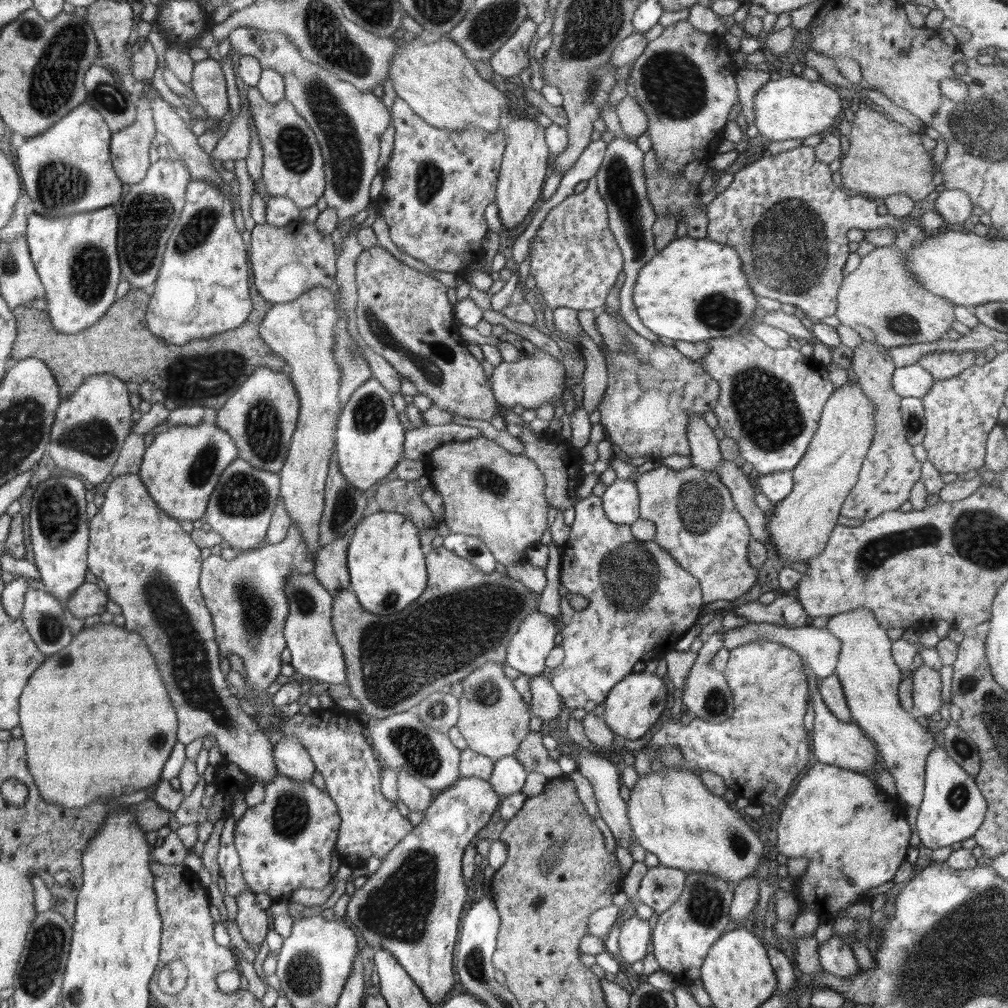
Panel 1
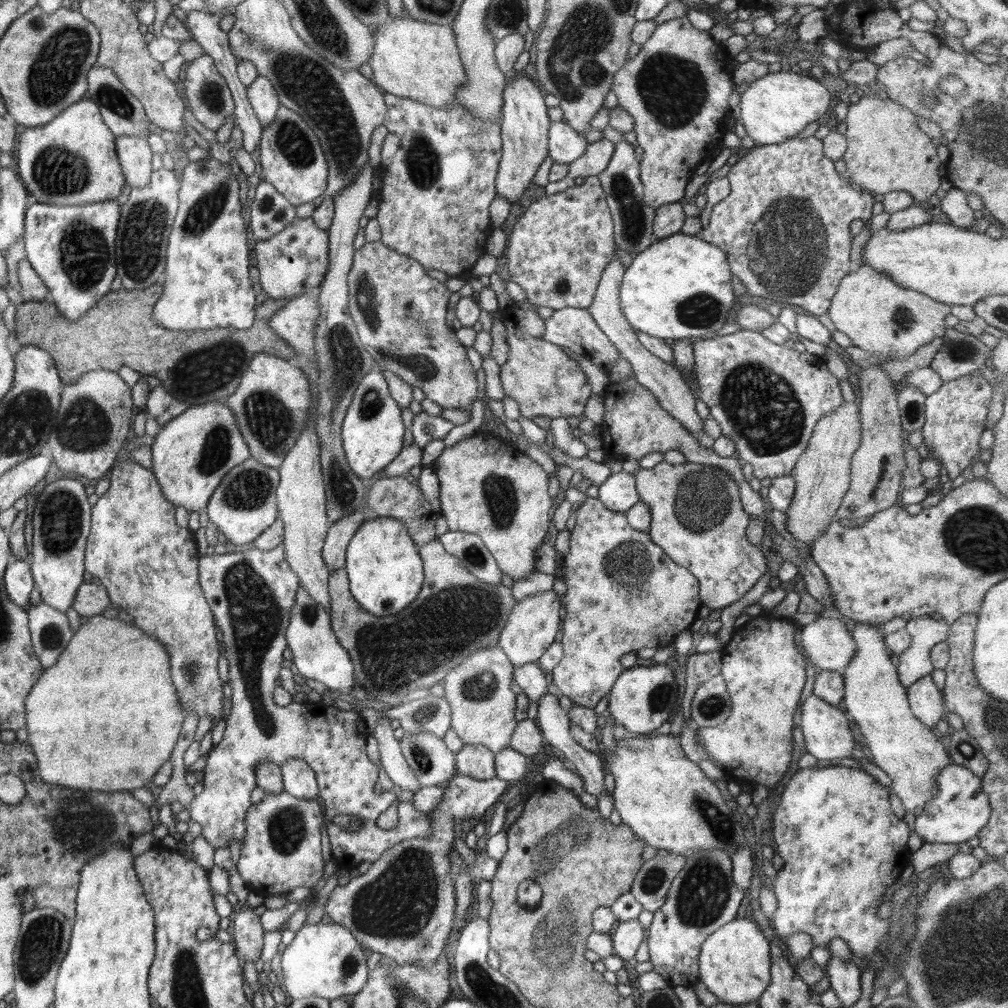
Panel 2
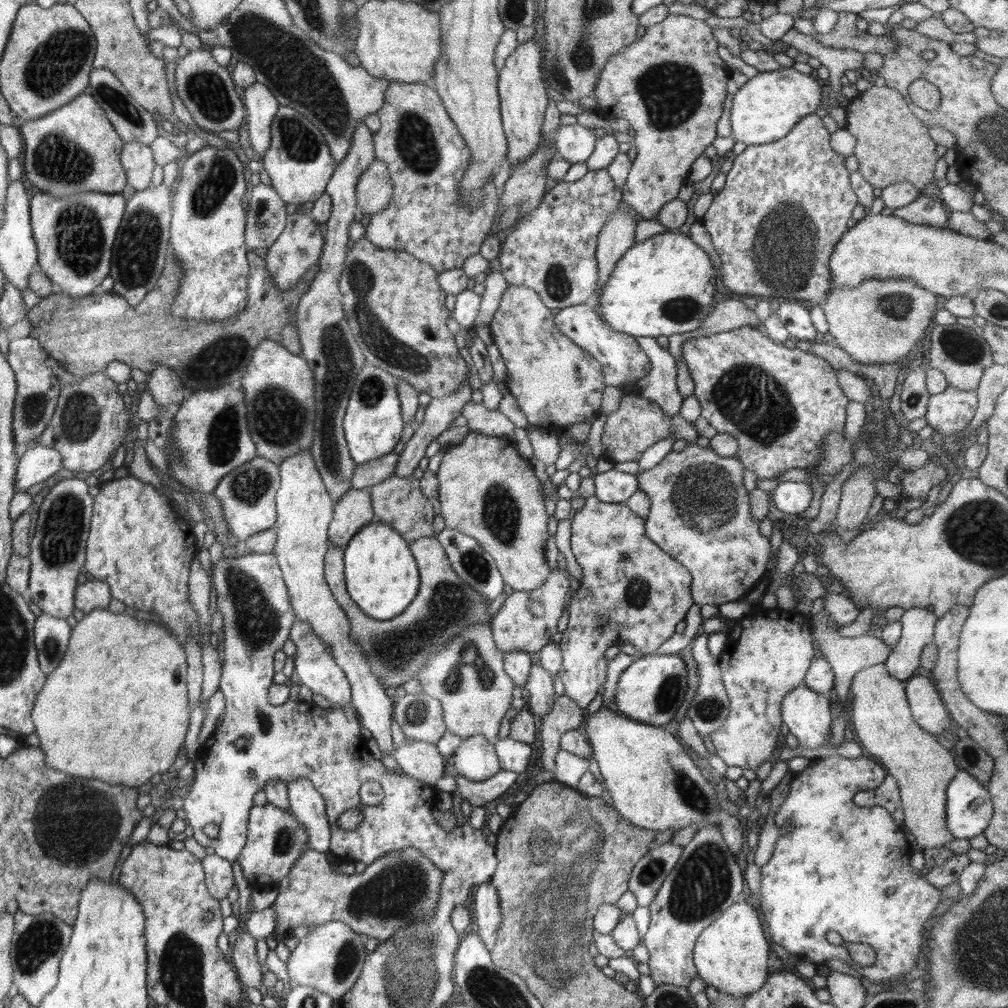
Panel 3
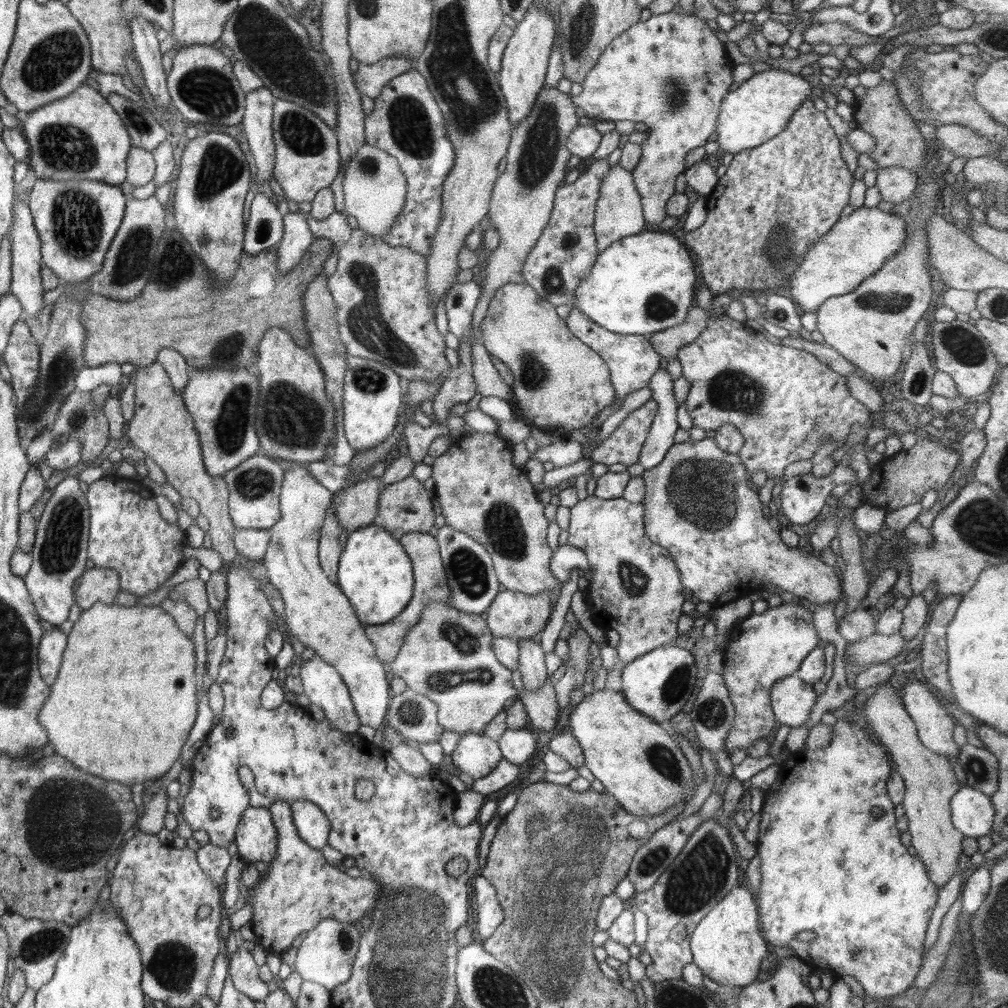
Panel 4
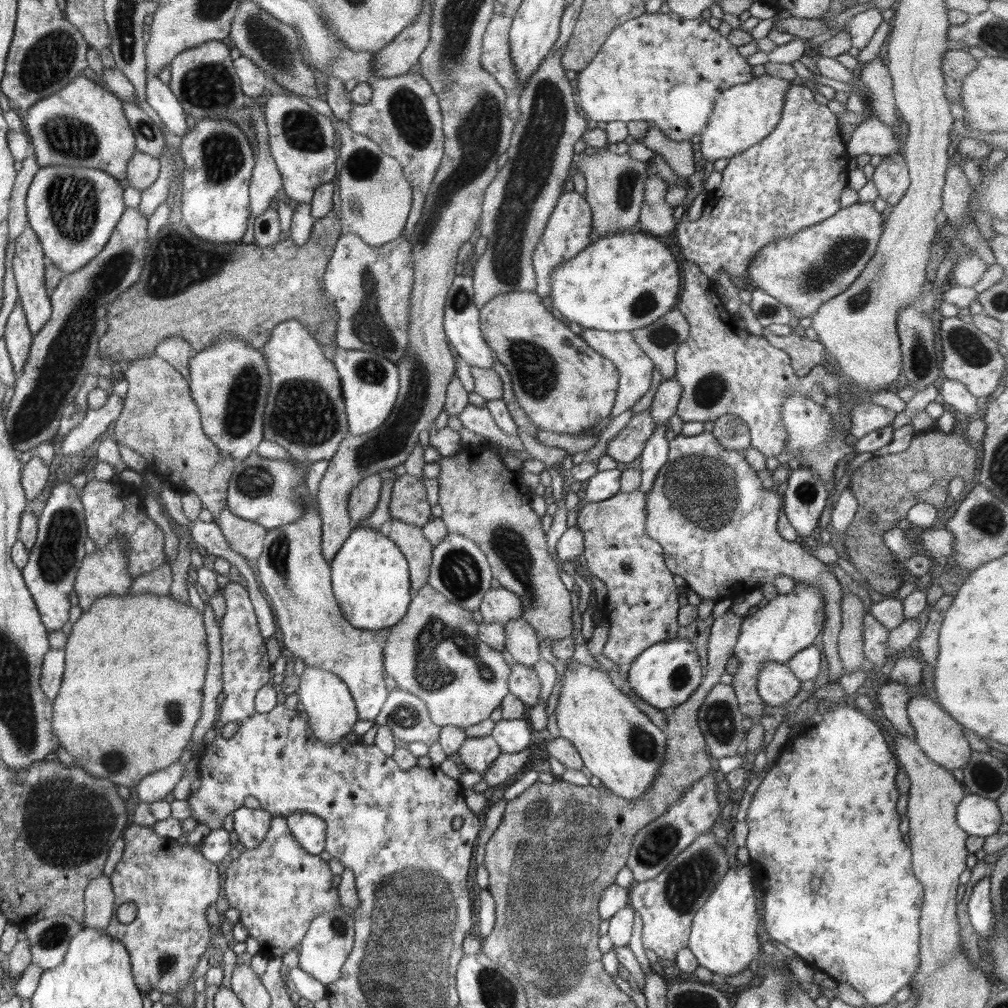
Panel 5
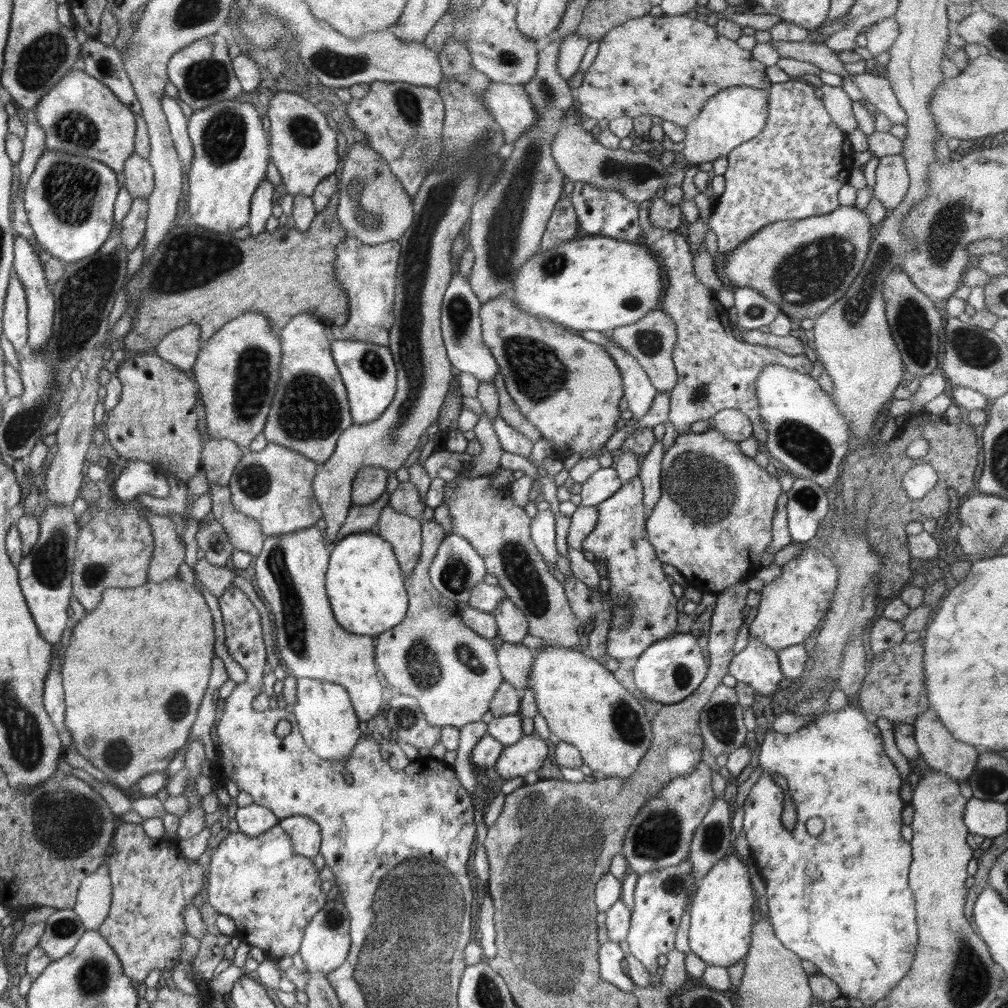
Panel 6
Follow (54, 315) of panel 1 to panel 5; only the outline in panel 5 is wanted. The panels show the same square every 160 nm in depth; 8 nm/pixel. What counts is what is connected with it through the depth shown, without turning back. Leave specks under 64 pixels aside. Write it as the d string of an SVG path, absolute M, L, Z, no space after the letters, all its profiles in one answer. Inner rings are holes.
M48 166L40 168L27 190L27 219L46 258L67 274L98 256L126 205L118 180L101 169Z

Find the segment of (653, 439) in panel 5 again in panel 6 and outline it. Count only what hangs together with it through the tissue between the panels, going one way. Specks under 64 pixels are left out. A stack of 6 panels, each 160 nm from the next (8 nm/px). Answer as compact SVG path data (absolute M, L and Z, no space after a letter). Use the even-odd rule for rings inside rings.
M656 441L645 454L642 466L639 468L639 477L644 493L643 503L647 518L661 497L661 464L664 455L664 444L662 441Z

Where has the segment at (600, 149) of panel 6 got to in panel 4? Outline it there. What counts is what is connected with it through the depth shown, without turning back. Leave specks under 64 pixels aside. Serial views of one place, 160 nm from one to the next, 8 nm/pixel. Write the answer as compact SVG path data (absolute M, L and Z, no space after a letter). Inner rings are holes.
M620 164L610 167L610 173L602 179L599 188L598 202L596 203L593 230L595 233L596 250L600 253L623 237L643 232L645 220L641 205L641 196L635 187L632 172L624 170Z

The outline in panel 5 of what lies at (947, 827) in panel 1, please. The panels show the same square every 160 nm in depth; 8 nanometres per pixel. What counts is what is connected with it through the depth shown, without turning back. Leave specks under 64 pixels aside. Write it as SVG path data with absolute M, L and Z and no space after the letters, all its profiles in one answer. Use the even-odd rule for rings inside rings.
M969 793L958 803L956 822L972 836L992 836L1003 823L997 802Z

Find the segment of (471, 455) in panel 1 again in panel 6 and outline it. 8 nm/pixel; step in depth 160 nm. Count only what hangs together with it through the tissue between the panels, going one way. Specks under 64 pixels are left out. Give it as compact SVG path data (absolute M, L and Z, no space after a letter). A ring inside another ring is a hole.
M489 475L476 478L458 478L445 482L445 501L452 523L452 532L463 536L470 542L480 556L485 560L487 573L498 579L498 585L512 600L512 603L526 616L528 632L541 638L548 645L556 645L558 649L574 649L580 651L580 637L577 629L581 626L576 616L570 610L566 592L558 580L550 573L544 557L531 539L531 518L525 510L514 504L509 494L509 487L493 487Z

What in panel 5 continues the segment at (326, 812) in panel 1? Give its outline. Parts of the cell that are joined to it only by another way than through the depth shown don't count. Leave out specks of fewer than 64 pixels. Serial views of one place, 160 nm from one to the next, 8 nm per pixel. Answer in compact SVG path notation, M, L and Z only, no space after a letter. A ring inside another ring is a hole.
M242 805L234 812L234 839L238 839L245 848L256 848L262 844L268 832L273 814L258 808L246 808Z

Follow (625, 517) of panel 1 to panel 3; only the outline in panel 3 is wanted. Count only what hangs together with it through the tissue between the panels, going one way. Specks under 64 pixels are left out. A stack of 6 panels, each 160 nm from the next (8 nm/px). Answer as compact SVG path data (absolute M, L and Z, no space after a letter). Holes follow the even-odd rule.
M610 469L594 478L595 497L606 503L624 503L639 489L636 474Z

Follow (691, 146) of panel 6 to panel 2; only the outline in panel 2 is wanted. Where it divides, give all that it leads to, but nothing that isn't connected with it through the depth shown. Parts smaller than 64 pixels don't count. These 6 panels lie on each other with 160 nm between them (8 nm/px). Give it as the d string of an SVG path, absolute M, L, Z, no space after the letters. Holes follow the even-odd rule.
M792 71L768 73L766 76L749 83L749 88L741 95L739 119L747 136L752 138L757 145L783 144L802 133L810 123L818 121L826 115L830 99L828 89L819 80L812 79L807 74L798 74Z

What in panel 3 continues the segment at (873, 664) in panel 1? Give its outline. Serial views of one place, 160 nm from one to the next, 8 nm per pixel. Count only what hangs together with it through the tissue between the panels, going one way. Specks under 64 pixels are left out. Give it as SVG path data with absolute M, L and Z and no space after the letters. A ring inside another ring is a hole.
M884 663L870 665L858 671L850 684L853 703L849 707L849 721L853 725L856 741L860 748L866 748L872 759L880 763L887 774L893 776L898 783L902 801L904 824L916 837L915 848L938 848L955 839L946 824L946 791L949 782L957 775L954 754L937 741L934 735L926 732L914 722L905 693L905 683L896 680L887 673Z

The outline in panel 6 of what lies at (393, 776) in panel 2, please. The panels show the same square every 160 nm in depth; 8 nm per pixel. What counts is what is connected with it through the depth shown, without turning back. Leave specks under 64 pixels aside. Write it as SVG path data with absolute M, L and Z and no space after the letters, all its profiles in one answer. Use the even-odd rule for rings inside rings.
M319 525L287 535L266 536L263 549L255 557L256 582L260 594L268 602L274 614L274 639L278 660L284 661L296 678L325 680L343 686L349 694L356 717L360 722L367 722L375 719L385 706L382 700L383 686L376 677L375 640L370 636L356 636L345 631L335 620L325 588L330 555L331 550L325 542Z

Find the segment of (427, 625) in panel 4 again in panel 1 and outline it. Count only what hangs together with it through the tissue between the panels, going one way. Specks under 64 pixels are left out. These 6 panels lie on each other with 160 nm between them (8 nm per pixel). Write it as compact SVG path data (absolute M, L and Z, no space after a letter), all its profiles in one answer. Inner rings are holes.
M487 662L462 680L464 693L459 700L459 718L456 728L462 733L467 747L498 762L503 756L512 756L530 732L529 704L504 675L502 662Z

